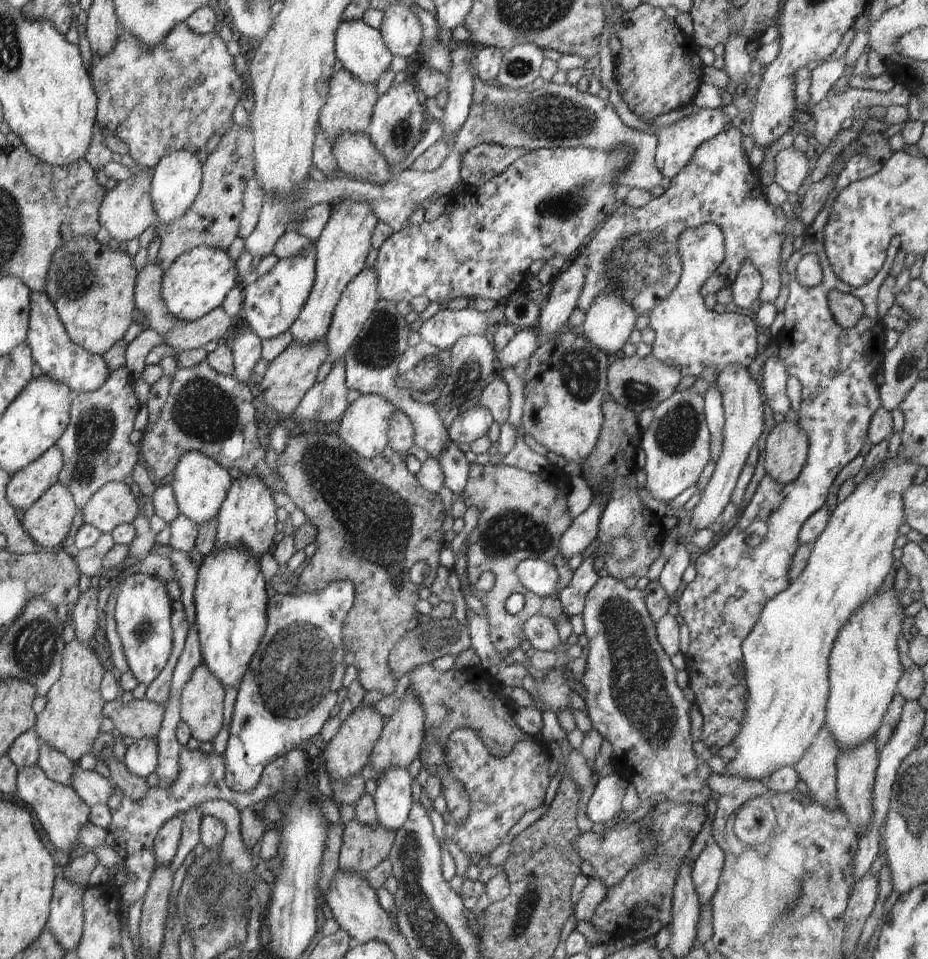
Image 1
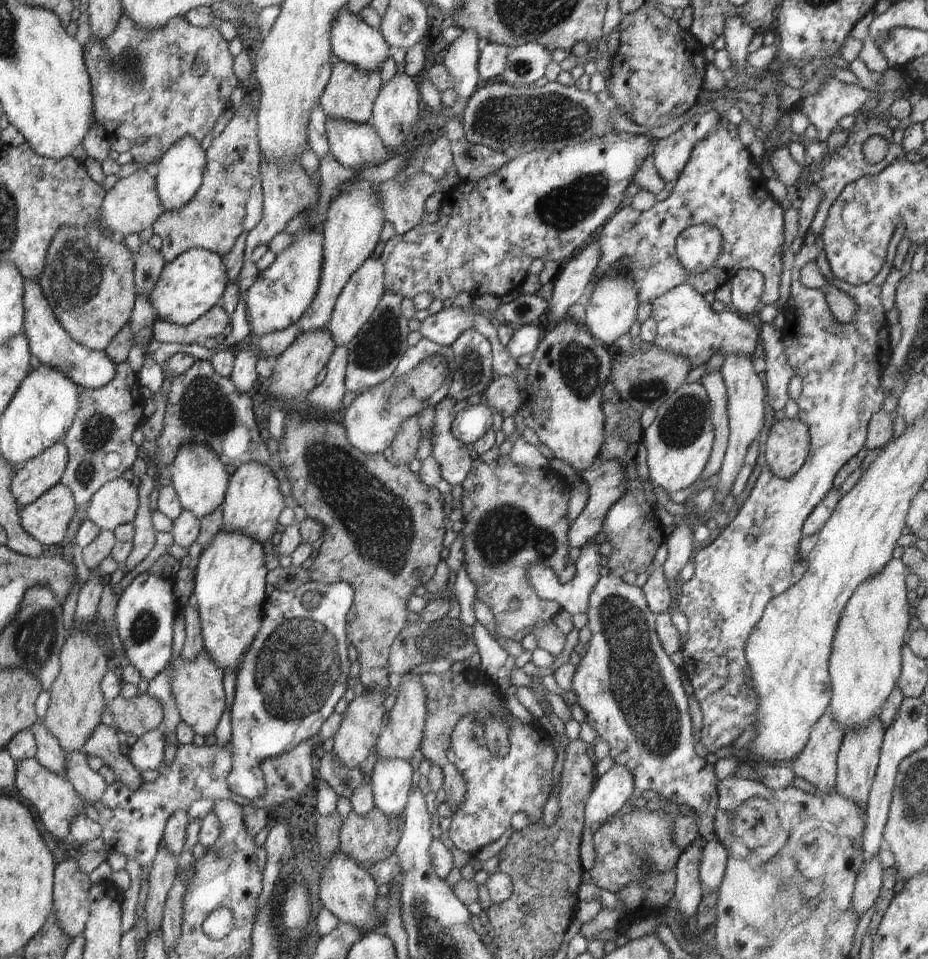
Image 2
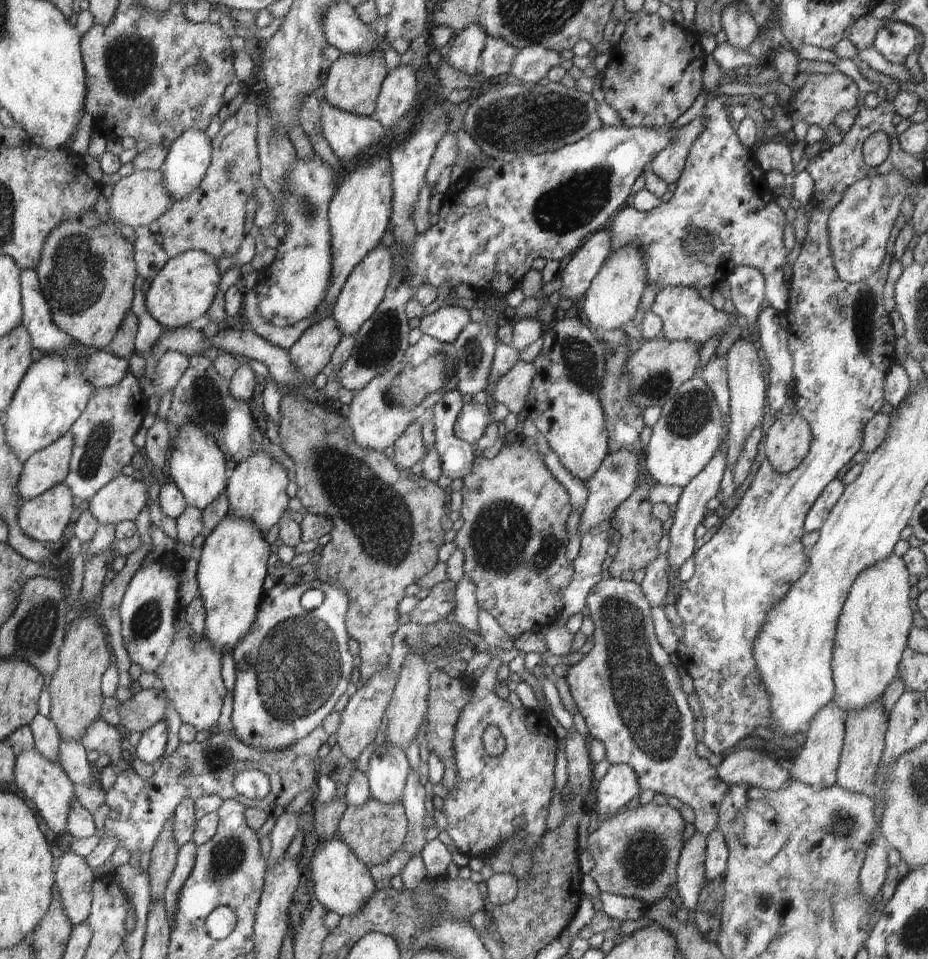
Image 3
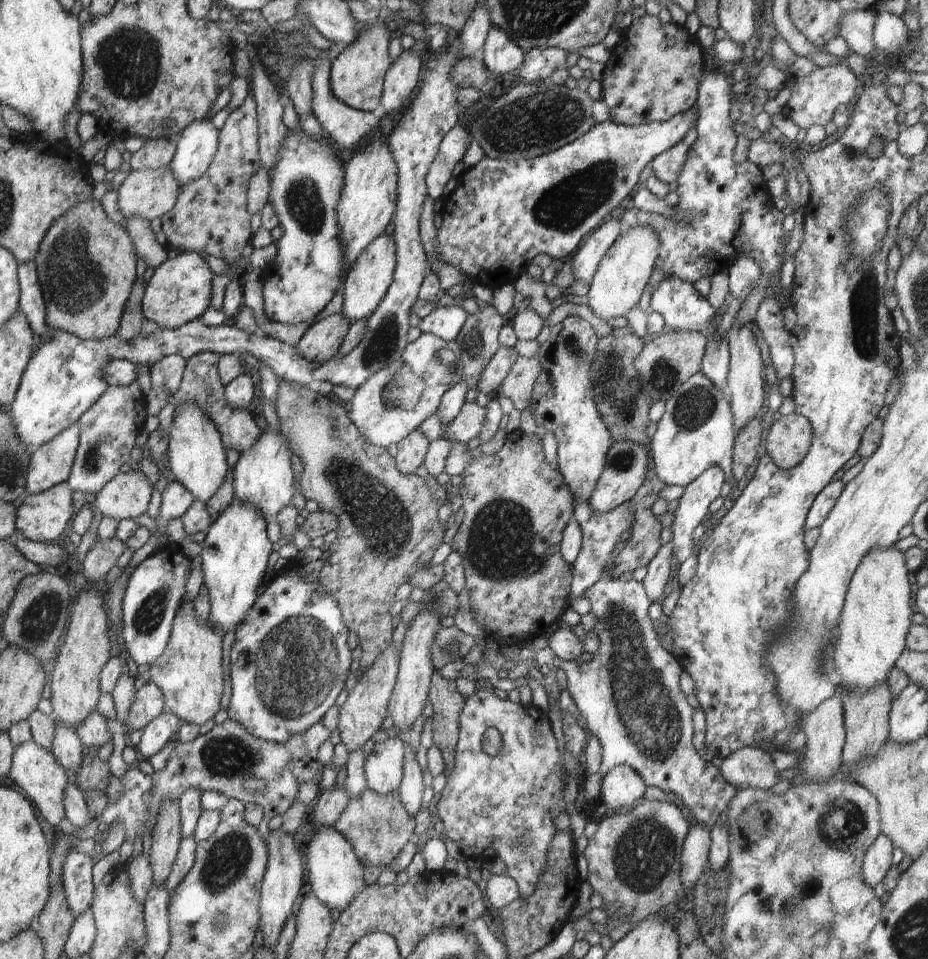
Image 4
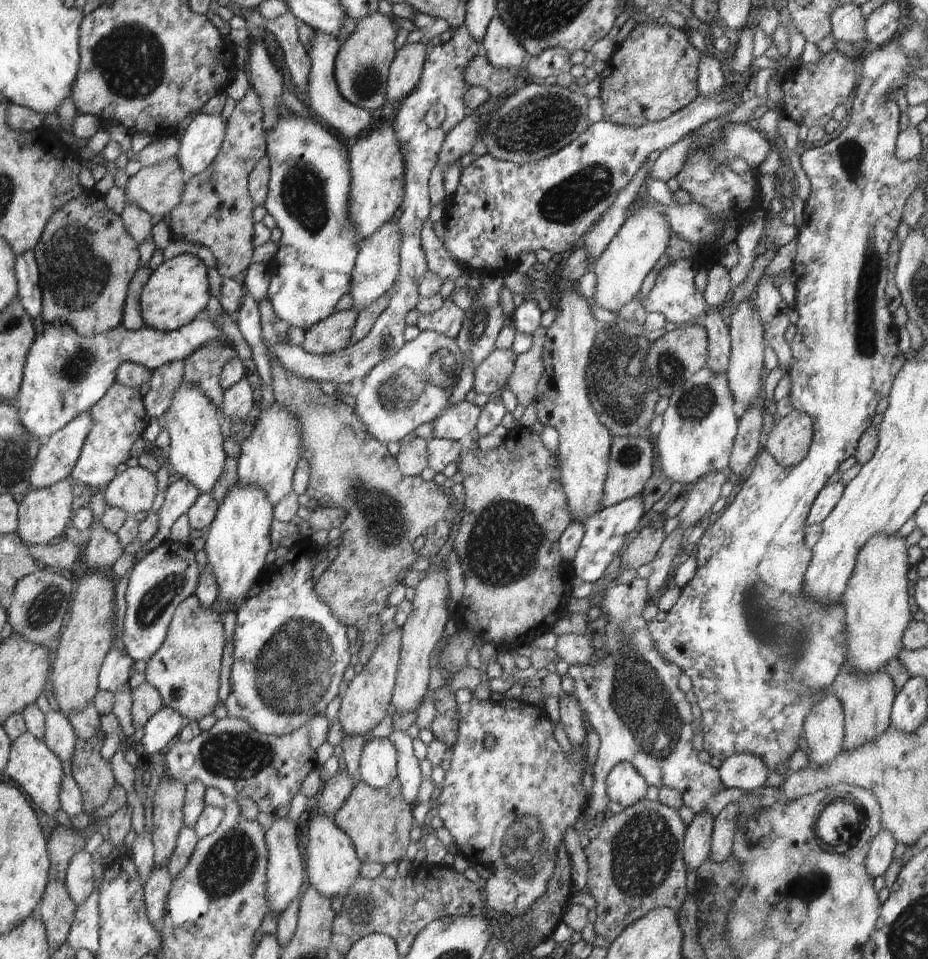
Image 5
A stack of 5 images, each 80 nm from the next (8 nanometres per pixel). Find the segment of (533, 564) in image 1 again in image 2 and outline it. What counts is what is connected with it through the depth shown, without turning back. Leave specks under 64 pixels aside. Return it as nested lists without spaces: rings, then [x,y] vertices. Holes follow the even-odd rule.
[[[595,538],[590,539],[588,543],[581,546],[579,551],[578,560],[575,562],[576,574],[570,582],[561,583],[552,569],[544,568],[542,565],[534,565],[527,569],[527,577],[532,588],[535,588],[540,596],[548,598],[550,601],[556,601],[572,617],[575,614],[584,614],[588,610],[589,596],[601,577],[599,570],[605,560],[600,553],[600,544],[596,543]]]

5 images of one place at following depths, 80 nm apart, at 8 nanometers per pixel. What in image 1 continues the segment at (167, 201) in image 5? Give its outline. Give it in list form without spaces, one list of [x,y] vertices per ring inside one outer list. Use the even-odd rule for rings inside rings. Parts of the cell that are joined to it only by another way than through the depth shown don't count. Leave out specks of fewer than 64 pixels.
[[[142,171],[120,181],[104,195],[99,208],[99,221],[102,228],[108,232],[112,245],[124,247],[128,240],[139,237],[152,224],[157,224],[157,214],[152,204],[150,191],[151,178]]]

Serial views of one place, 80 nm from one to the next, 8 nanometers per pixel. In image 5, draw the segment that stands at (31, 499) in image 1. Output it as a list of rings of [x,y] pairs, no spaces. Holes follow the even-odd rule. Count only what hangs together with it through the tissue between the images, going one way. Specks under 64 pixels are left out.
[[[90,411],[81,412],[68,421],[60,430],[53,432],[48,440],[38,449],[29,478],[34,489],[41,489],[56,484],[64,479],[70,480],[71,472],[80,458],[86,437],[93,427],[93,416]]]

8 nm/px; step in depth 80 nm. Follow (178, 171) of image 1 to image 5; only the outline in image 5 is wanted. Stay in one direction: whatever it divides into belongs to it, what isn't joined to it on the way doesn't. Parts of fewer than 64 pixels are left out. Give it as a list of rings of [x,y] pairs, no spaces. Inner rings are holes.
[[[198,113],[183,132],[176,158],[187,178],[199,175],[218,156],[227,127],[221,113]]]

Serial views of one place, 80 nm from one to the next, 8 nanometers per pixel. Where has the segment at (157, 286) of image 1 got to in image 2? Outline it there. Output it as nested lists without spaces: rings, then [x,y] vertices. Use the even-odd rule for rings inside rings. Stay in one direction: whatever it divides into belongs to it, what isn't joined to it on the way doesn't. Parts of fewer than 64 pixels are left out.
[[[141,242],[140,249],[133,260],[135,261],[135,290],[140,294],[144,292],[148,299],[166,262],[161,252],[148,242]]]

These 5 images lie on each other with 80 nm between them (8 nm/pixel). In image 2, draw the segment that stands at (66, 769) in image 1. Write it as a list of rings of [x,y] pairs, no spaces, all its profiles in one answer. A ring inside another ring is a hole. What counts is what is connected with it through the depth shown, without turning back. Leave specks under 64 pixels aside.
[[[39,718],[30,729],[37,744],[35,757],[38,762],[41,762],[47,769],[54,771],[56,774],[62,775],[62,778],[67,779],[65,752],[62,750],[60,743],[48,732],[42,718]]]

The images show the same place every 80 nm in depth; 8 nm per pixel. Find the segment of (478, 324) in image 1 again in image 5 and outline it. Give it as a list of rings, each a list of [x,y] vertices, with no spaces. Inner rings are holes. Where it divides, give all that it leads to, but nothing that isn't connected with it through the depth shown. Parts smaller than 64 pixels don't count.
[[[447,298],[438,310],[430,314],[418,312],[416,326],[421,331],[436,331],[451,339],[456,339],[464,319],[465,311]]]

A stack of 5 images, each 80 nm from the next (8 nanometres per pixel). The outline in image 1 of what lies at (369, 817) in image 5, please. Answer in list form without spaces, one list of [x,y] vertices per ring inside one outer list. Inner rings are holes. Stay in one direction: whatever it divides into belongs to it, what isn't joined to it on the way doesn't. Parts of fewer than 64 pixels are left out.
[[[353,819],[343,825],[339,868],[356,871],[363,877],[388,858],[398,831],[384,828],[380,823],[362,824]]]

